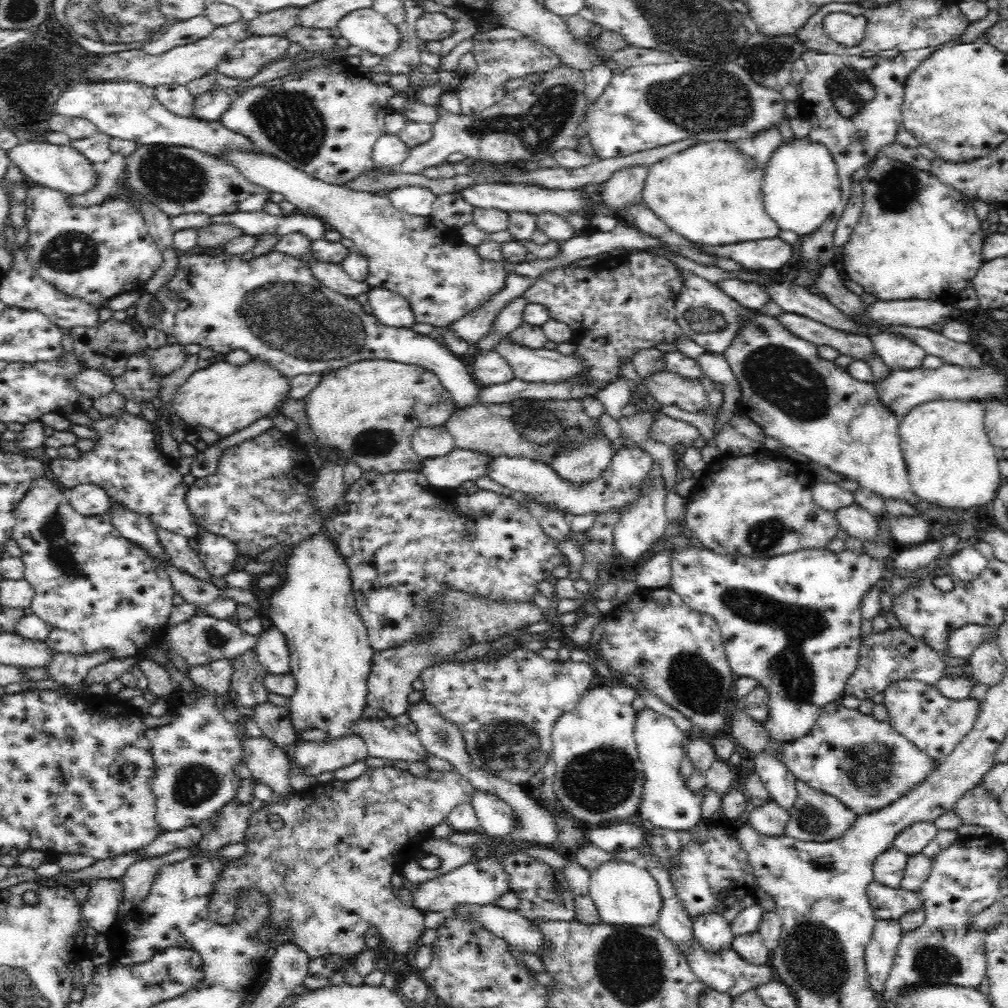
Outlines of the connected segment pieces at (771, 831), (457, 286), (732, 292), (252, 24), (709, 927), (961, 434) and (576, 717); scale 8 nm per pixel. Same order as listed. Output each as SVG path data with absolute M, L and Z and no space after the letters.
M771 798L770 802L756 807L750 812L748 824L752 825L760 834L766 836L784 835L788 818L789 812L783 810Z
M232 150L232 152L218 154L216 157L238 168L249 182L266 188L270 193L284 195L284 201L292 203L301 215L320 218L326 223L328 229L338 231L343 238L350 239L354 243L353 249L368 260L369 269L365 282L372 289L386 288L401 294L409 302L416 323L446 328L470 312L484 307L484 302L488 302L494 294L498 294L504 288L509 269L506 263L480 258L474 246L461 240L458 229L455 230L431 216L425 218L400 212L392 207L386 195L357 192L344 185L327 184L266 153Z
M737 277L726 278L719 280L717 285L729 297L736 300L738 304L745 308L752 308L757 312L762 309L768 301L772 301L765 293L765 290L752 281L742 281Z
M288 7L272 11L247 21L247 31L254 36L286 34L297 24L297 14L300 8Z
M704 913L692 919L694 938L708 952L732 949L735 940L730 923L720 913Z
M933 400L911 408L899 421L900 447L908 479L918 496L940 507L969 509L992 502L1001 487L998 468L999 451L992 446L985 431L984 401Z
M606 686L588 690L576 708L565 712L554 724L551 758L555 764L553 790L562 811L587 826L602 826L624 820L634 820L642 801L644 765L638 757L634 730L637 712L631 704L617 702Z

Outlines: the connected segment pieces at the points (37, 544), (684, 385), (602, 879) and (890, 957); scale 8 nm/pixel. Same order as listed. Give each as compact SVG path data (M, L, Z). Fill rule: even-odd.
M40 477L30 484L30 490L24 494L24 498L22 498L22 502L18 506L16 524L14 524L11 538L16 540L22 551L20 558L25 564L23 578L34 589L34 596L31 602L33 613L39 616L49 626L49 633L44 643L50 653L67 653L83 656L89 653L110 651L112 657L117 660L125 660L125 658L138 658L142 660L145 657L145 649L150 645L150 642L159 639L168 627L166 622L170 616L170 612L172 612L172 608L175 606L172 603L172 596L175 594L175 589L168 573L156 566L155 561L148 557L140 547L136 547L134 543L130 543L127 538L124 538L120 534L120 531L112 524L112 519L108 512L96 516L82 516L82 514L78 514L69 503L63 491L58 489L49 478Z
M660 370L642 383L658 404L678 406L686 412L700 412L708 406L708 393L699 380L690 380L673 372Z
M610 860L591 872L589 897L594 901L604 924L627 924L628 926L657 926L662 908L662 897L656 879L641 863Z
M876 919L872 939L865 948L864 960L868 973L868 987L876 994L882 994L890 969L894 964L897 946L905 932L897 920Z

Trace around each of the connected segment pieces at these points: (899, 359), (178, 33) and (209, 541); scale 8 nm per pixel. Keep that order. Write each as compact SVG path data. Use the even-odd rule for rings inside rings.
M873 332L871 341L876 354L880 355L890 370L918 368L927 355L920 345L898 333Z
M198 15L166 27L156 37L146 42L142 50L149 55L160 56L175 46L190 44L212 34L216 27L206 15Z
M204 533L197 538L198 554L206 570L212 575L222 579L226 574L236 570L234 560L238 558L236 543L222 535Z

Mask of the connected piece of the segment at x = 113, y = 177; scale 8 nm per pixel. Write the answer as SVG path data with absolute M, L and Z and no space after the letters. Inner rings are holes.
M111 153L106 162L92 164L92 167L99 175L96 185L83 195L72 195L69 202L80 208L89 208L90 206L96 206L96 204L102 204L111 197L116 182L119 179L125 179L124 162L125 158L122 153Z

